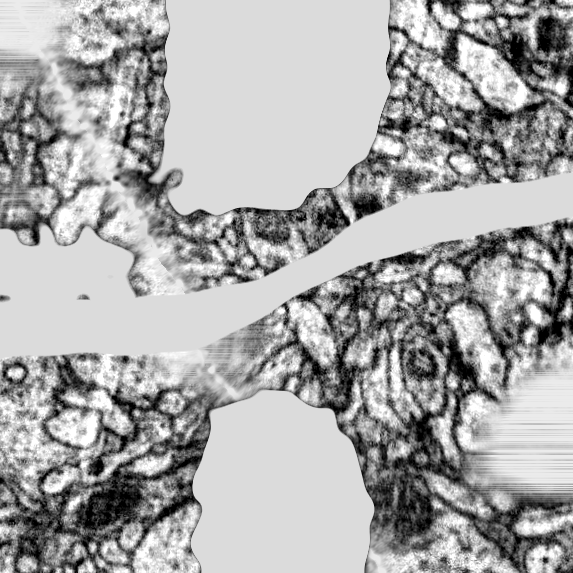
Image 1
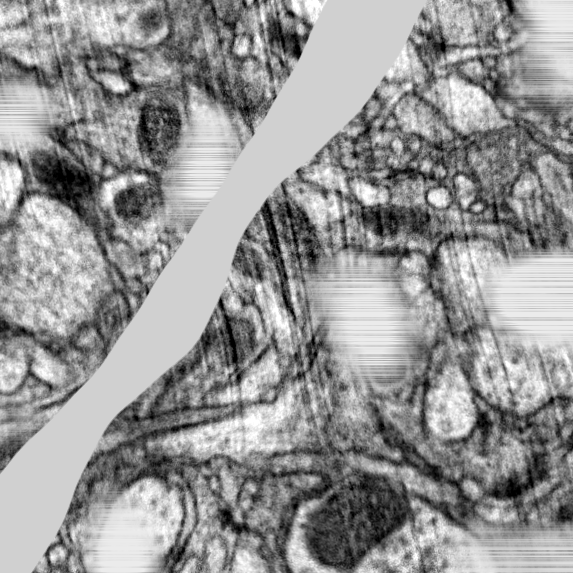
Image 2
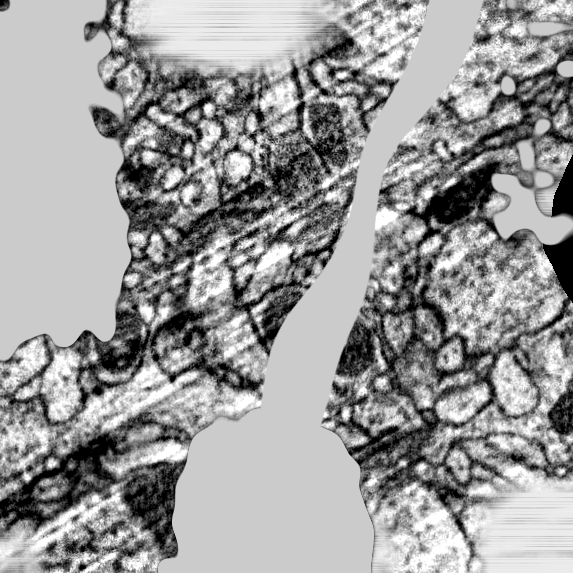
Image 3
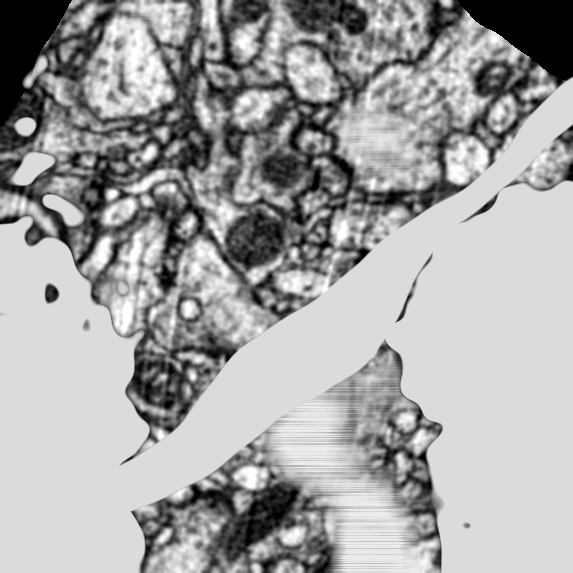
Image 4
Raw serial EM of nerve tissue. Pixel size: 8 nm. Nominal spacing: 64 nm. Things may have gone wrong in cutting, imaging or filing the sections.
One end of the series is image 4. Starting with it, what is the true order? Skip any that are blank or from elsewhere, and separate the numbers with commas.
4, 3, 2, 1

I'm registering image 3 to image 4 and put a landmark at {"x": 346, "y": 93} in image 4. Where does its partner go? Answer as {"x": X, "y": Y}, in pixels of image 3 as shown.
{"x": 510, "y": 345}

